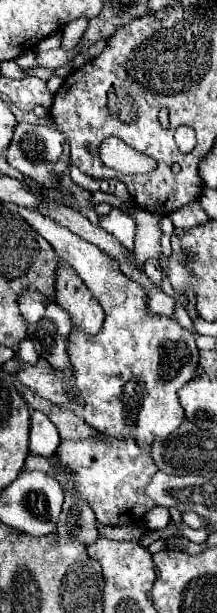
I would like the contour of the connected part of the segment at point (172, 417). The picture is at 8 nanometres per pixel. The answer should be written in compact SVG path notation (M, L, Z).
M16 206L16 210L52 244L56 254L78 272L106 312L104 326L94 336L72 326L68 336L68 368L54 370L46 358L38 358L36 364L22 362L22 370L16 378L38 396L64 410L72 410L104 436L118 440L134 438L142 450L150 452L156 440L168 440L184 422L178 390L194 378L198 368L200 352L194 336L170 318L152 316L146 308L146 290L138 282L126 278L120 272L118 262L108 258L100 248L72 234L38 210L24 206Z

